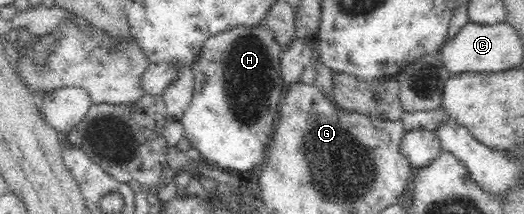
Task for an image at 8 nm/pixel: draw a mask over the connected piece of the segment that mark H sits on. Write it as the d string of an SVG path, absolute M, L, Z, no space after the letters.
M265 22L236 25L205 40L191 65L194 91L189 108L182 118L184 137L189 140L192 148L199 150L204 164L221 169L235 169L241 174L265 161L267 146L274 135L278 109L283 99L280 59L284 50L275 32Z

